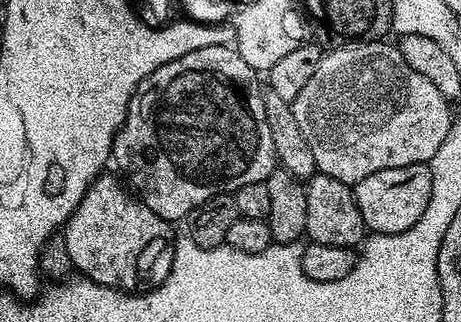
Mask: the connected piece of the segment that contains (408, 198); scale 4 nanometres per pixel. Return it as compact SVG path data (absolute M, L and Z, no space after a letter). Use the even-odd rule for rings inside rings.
M423 162L402 168L386 168L355 183L354 193L358 212L362 212L365 227L372 234L406 232L406 228L414 228L414 224L422 220L422 212L426 212L426 204L430 204L432 171Z

